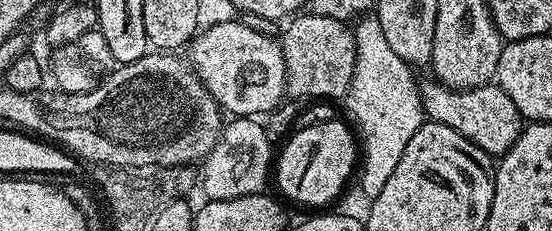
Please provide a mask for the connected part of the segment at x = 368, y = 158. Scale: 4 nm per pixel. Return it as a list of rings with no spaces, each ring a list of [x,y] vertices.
[[[364,17],[355,24],[354,34],[354,77],[342,103],[343,106],[348,106],[347,118],[354,124],[358,132],[358,143],[362,148],[362,162],[358,167],[360,191],[365,195],[365,200],[371,201],[378,197],[378,193],[382,193],[382,185],[390,181],[390,173],[394,173],[398,166],[406,144],[410,142],[410,137],[414,137],[414,133],[418,133],[426,116],[424,103],[420,100],[421,84],[416,83],[417,72],[409,63],[402,61],[402,57],[398,57],[394,49],[390,49],[386,36],[382,33],[382,25],[378,25],[374,17]]]

